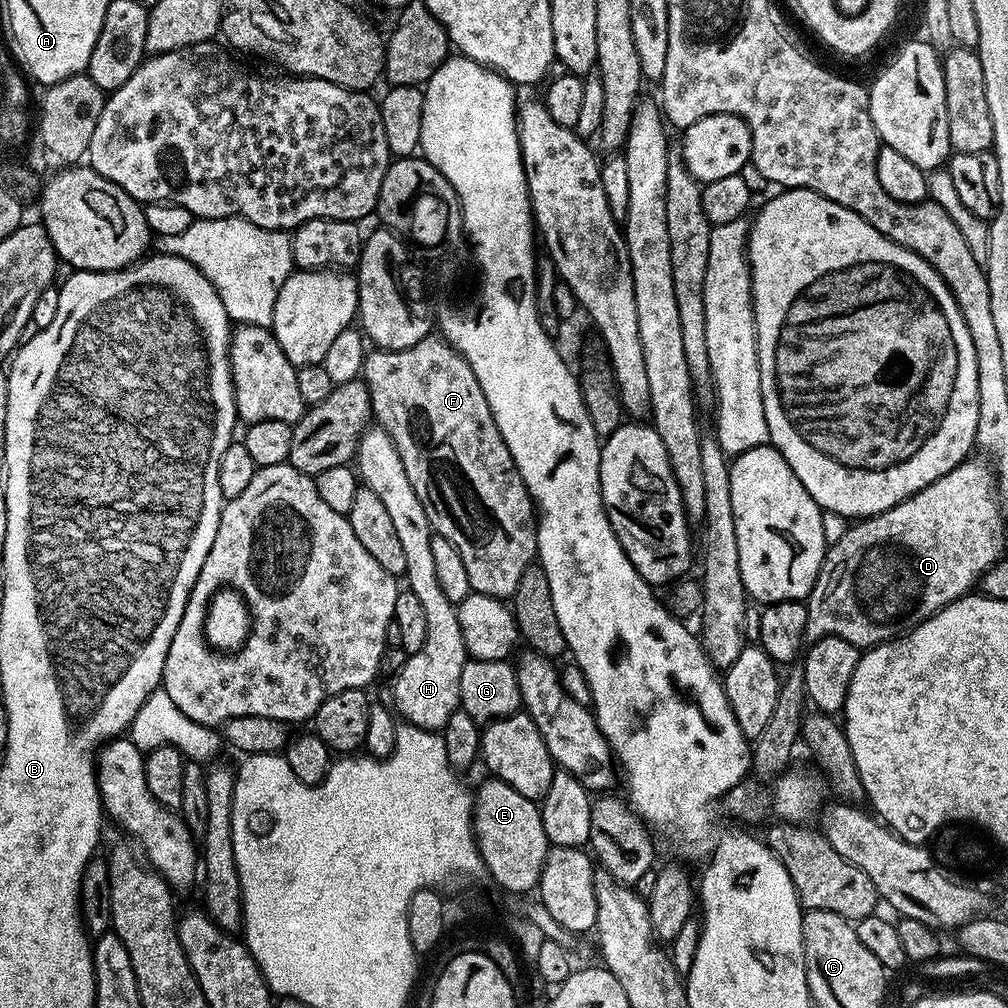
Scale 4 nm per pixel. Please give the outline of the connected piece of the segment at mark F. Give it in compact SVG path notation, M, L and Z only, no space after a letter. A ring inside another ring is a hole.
M430 334L422 338L414 346L397 352L372 350L365 355L362 379L368 387L372 399L372 415L375 423L390 434L394 446L398 450L398 458L402 458L402 466L406 470L406 478L410 478L410 486L414 486L414 494L418 494L418 502L426 510L426 518L437 536L446 538L462 554L462 563L466 565L466 575L470 577L473 592L481 592L487 596L510 598L518 590L518 582L522 574L537 559L536 555L536 522L538 513L534 507L532 495L528 492L526 482L522 482L522 474L494 422L494 414L490 414L490 406L486 402L486 394L482 394L482 386L478 386L478 378L474 378L474 370L466 362L462 353L456 351L447 339Z

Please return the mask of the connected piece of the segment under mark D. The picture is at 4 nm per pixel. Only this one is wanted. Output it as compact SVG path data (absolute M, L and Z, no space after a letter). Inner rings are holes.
M969 458L890 510L857 519L841 537L827 545L818 578L806 601L805 641L837 636L856 648L867 650L911 632L935 612L969 595L979 585L981 578L1005 555L1006 519L1000 509L993 469L980 460Z

